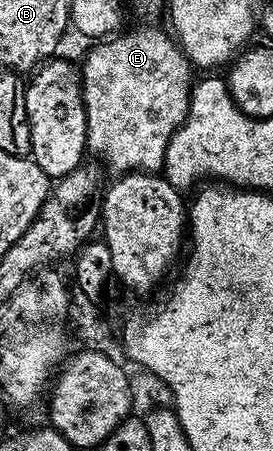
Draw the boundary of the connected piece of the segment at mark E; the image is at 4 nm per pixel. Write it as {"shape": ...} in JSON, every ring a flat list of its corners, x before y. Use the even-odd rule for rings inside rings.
{"shape":[[139,26,136,30,126,30,106,40,96,41,92,45,95,47,81,61,87,150,95,153,92,155,110,173,112,170,115,176,128,172,162,171,169,140,189,112,193,85,192,64,164,27,164,31,159,26]]}

